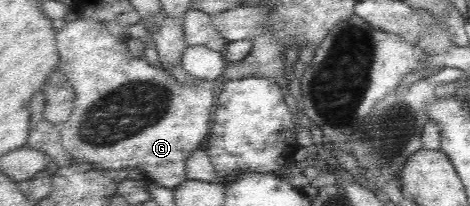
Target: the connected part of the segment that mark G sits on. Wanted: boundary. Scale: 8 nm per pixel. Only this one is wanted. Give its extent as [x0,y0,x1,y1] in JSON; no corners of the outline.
[56,19,216,189]

